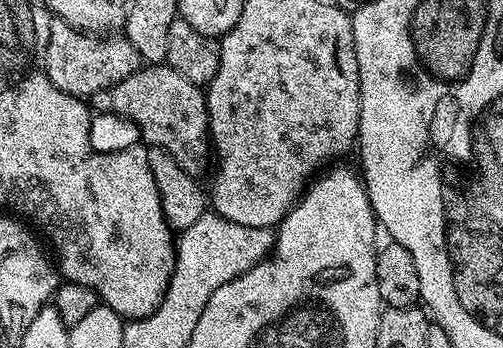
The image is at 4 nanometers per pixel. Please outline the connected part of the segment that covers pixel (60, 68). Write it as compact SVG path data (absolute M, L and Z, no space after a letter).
M54 18L50 21L44 71L61 92L73 96L93 98L105 88L111 88L116 82L128 78L140 66L140 57L136 46L124 34L106 34L99 38L85 30L74 28L68 22Z

